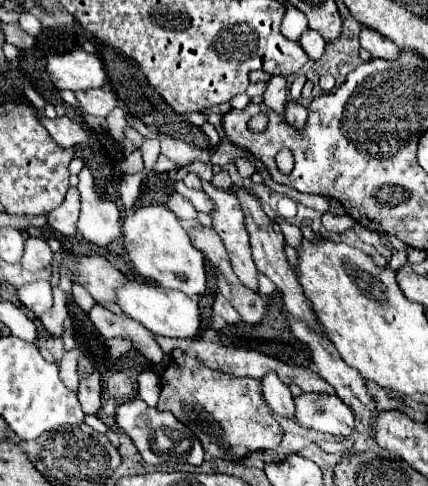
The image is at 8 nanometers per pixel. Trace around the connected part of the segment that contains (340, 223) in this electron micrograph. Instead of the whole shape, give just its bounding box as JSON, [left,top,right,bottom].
[322,213,354,233]

